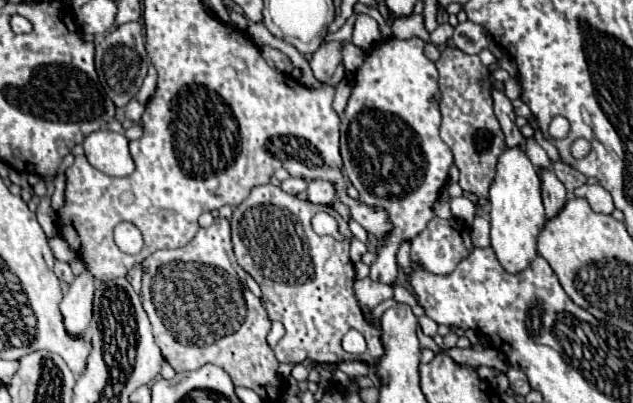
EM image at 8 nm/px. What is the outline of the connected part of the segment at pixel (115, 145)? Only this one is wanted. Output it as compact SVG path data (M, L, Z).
M111 130L91 132L85 142L85 158L89 164L109 176L129 176L135 170L135 164L129 154L129 140L123 134Z

